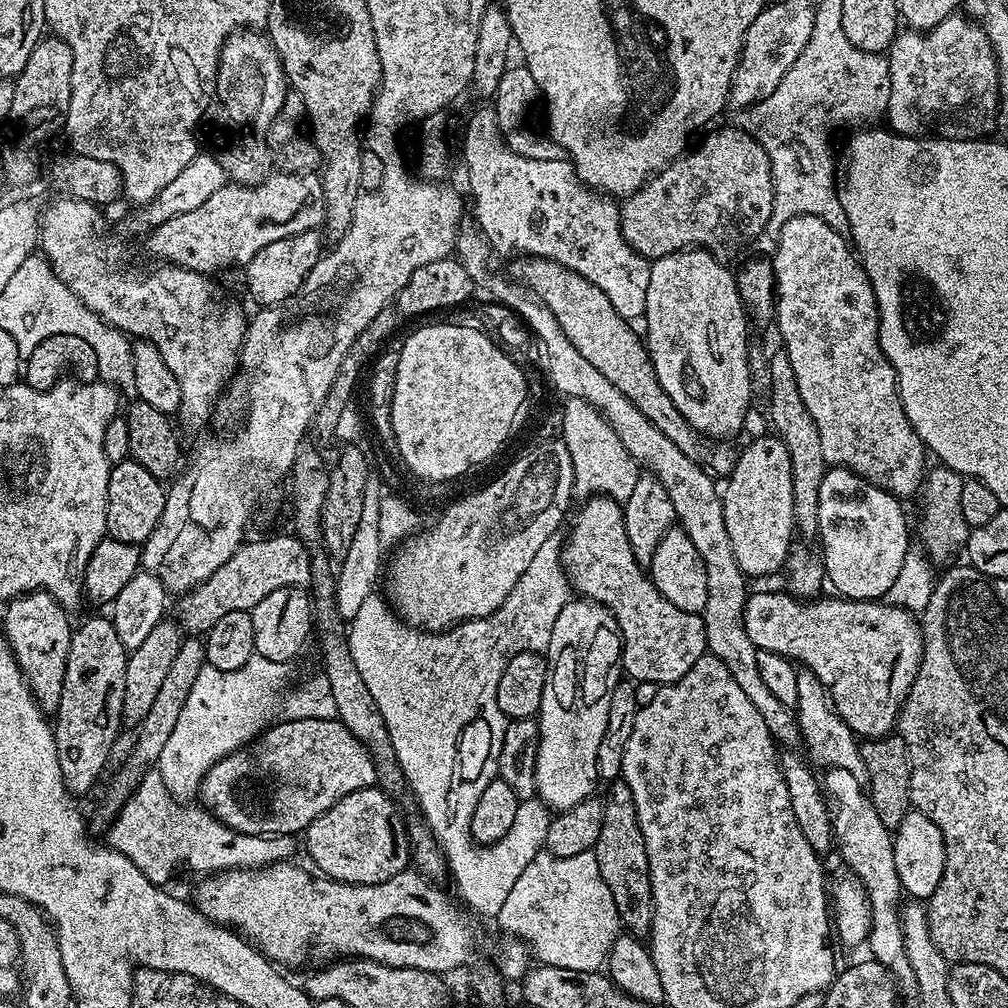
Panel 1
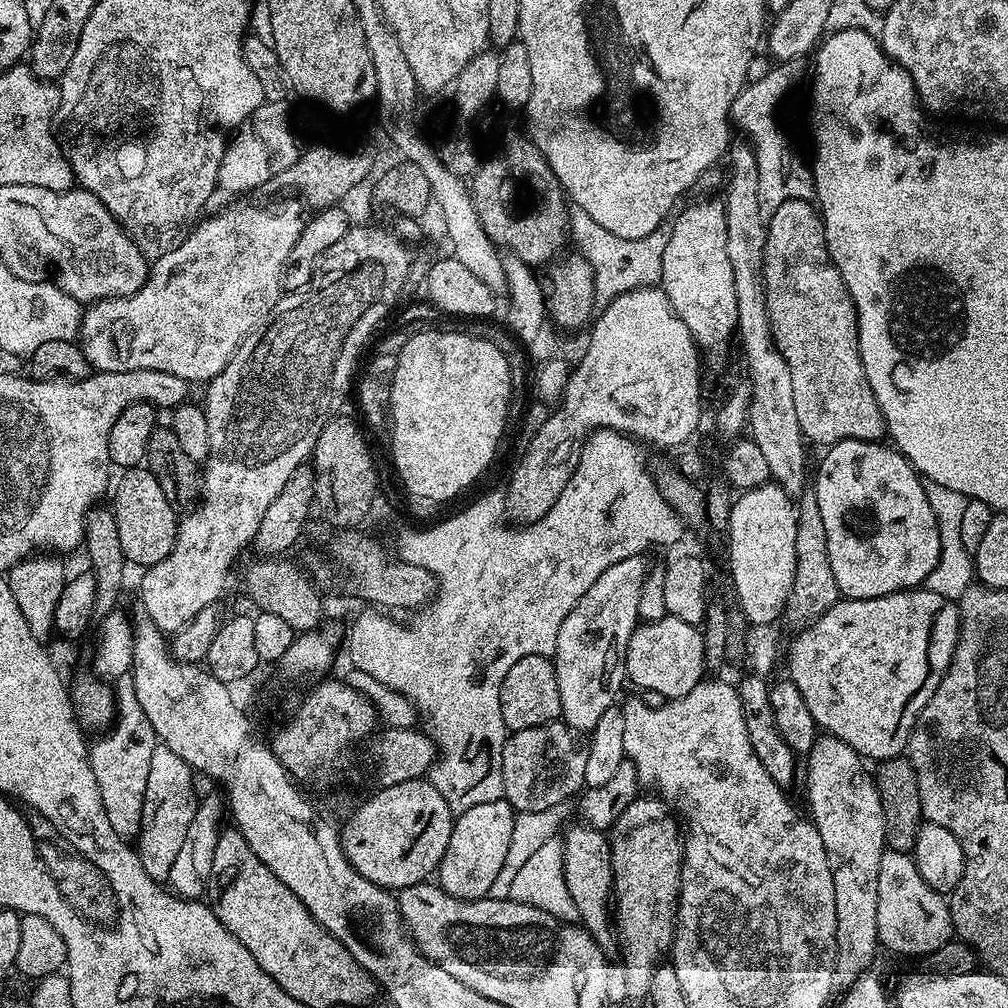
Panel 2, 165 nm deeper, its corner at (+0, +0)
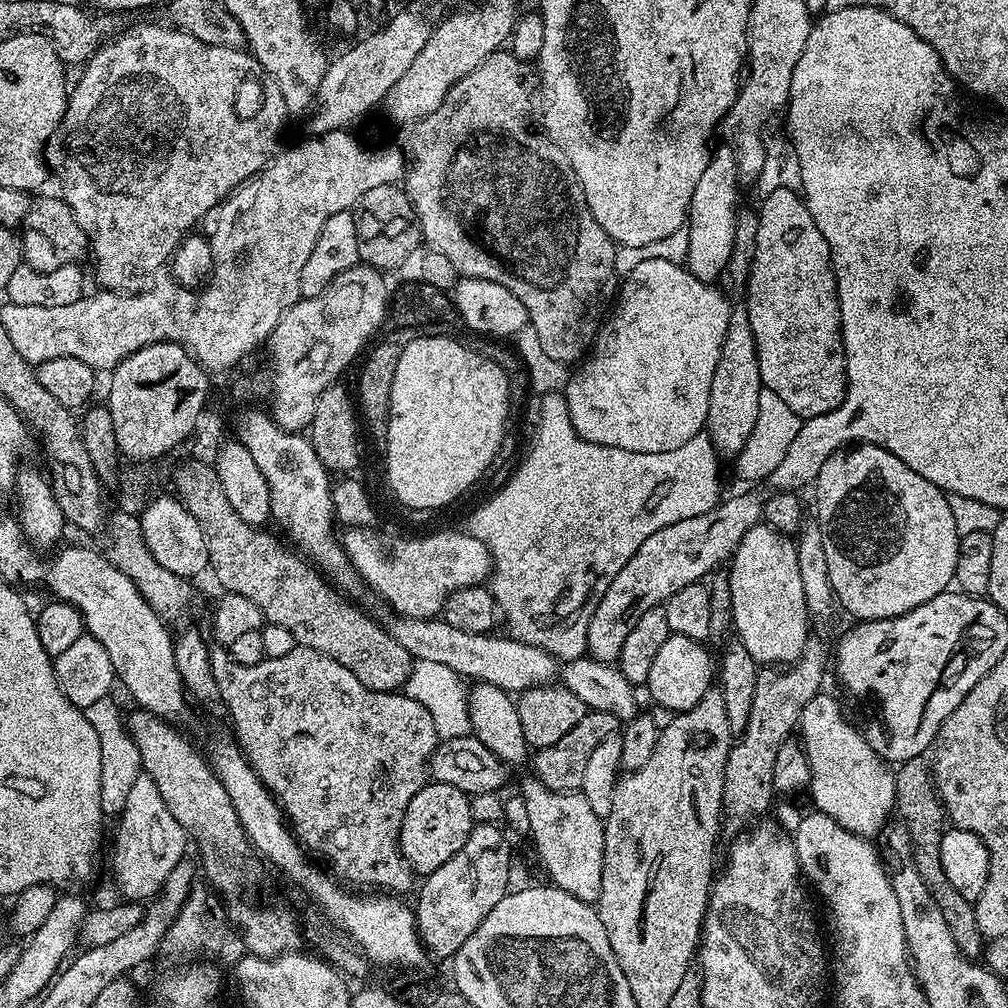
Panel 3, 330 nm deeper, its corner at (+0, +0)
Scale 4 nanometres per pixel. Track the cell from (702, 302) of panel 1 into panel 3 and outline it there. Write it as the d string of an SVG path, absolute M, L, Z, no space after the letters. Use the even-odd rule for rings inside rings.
M720 146L717 152L713 151L706 162L706 170L702 170L702 178L698 178L698 186L694 186L694 198L690 198L688 207L688 259L686 267L689 272L695 274L700 280L716 282L724 275L724 267L730 262L730 254L734 246L734 226L736 225L736 184L738 185L738 173L736 171L736 159L732 149Z

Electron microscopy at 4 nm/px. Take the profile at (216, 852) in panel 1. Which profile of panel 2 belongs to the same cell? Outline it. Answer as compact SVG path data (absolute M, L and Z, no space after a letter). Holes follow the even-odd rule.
M131 672L122 674L114 682L116 715L110 727L90 748L94 782L98 782L98 794L102 794L102 806L114 834L121 838L134 838L140 832L142 802L146 790L146 778L150 778L150 758L158 743L154 726L146 718L142 706L138 706L138 694L134 691Z

